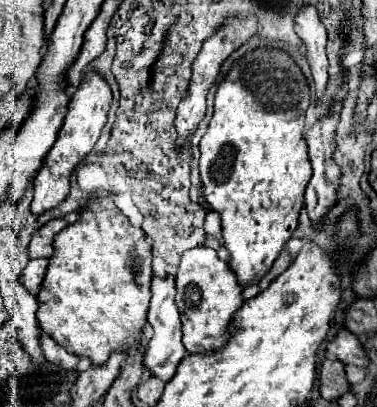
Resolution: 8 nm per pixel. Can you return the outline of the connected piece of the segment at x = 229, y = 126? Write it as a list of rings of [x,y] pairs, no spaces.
[[[254,50],[254,52],[248,52],[244,58],[234,62],[232,70],[226,74],[222,84],[218,86],[216,100],[214,100],[214,116],[210,120],[210,126],[208,126],[206,134],[200,140],[200,178],[202,178],[202,184],[204,184],[204,200],[222,218],[222,242],[224,242],[224,248],[228,250],[228,254],[230,254],[228,264],[230,264],[232,272],[236,274],[238,284],[242,288],[258,284],[270,272],[270,268],[272,268],[274,260],[278,258],[280,250],[284,248],[284,244],[290,240],[292,232],[298,226],[298,214],[300,214],[300,210],[304,206],[304,190],[306,190],[306,184],[308,184],[308,180],[312,176],[308,150],[306,150],[306,142],[304,142],[304,130],[302,130],[304,114],[306,114],[308,104],[310,104],[310,88],[306,84],[306,78],[302,76],[302,72],[296,66],[296,62],[288,54],[284,54],[280,50]]]

